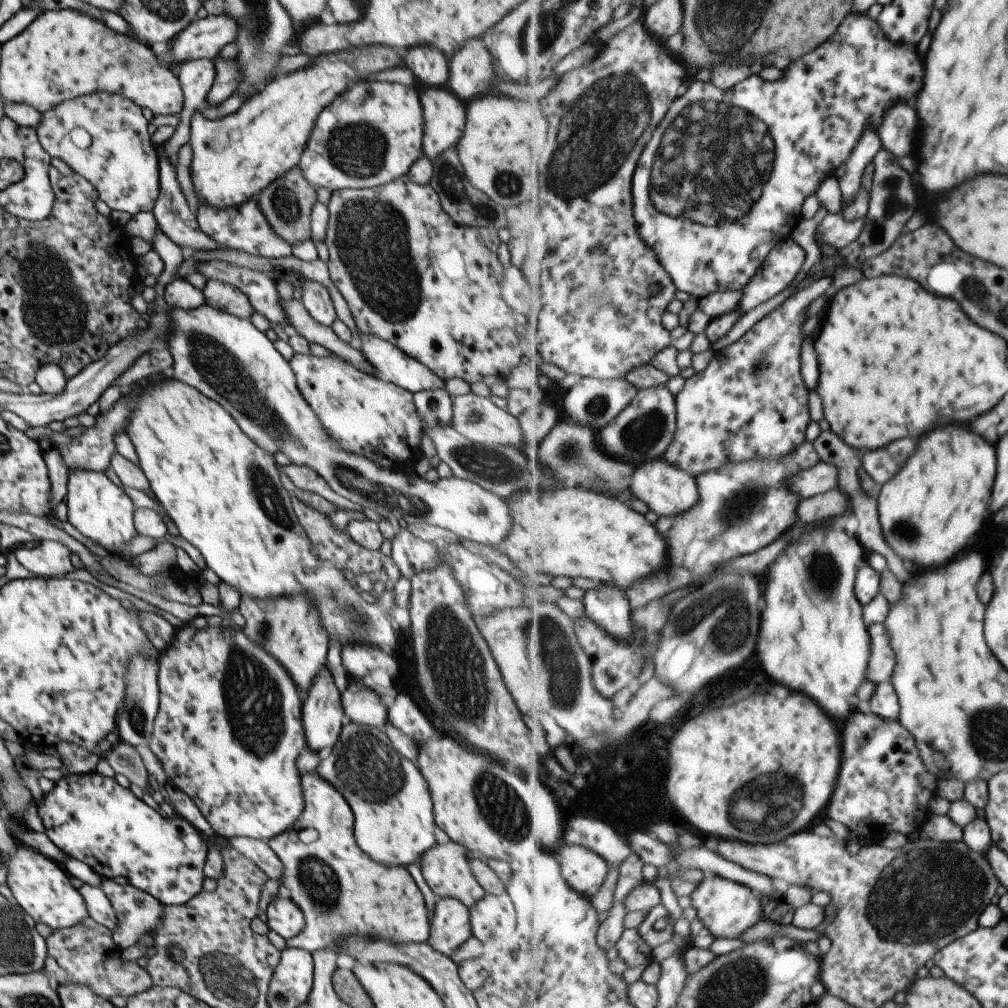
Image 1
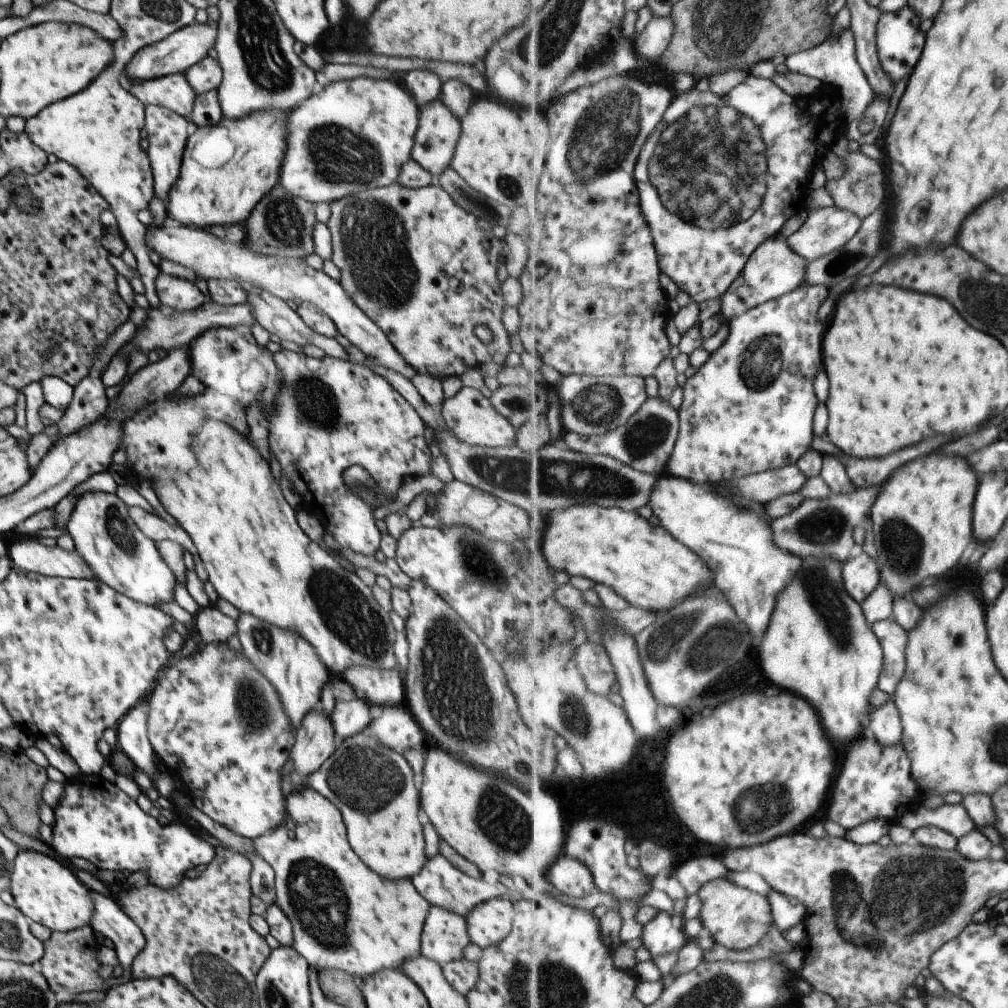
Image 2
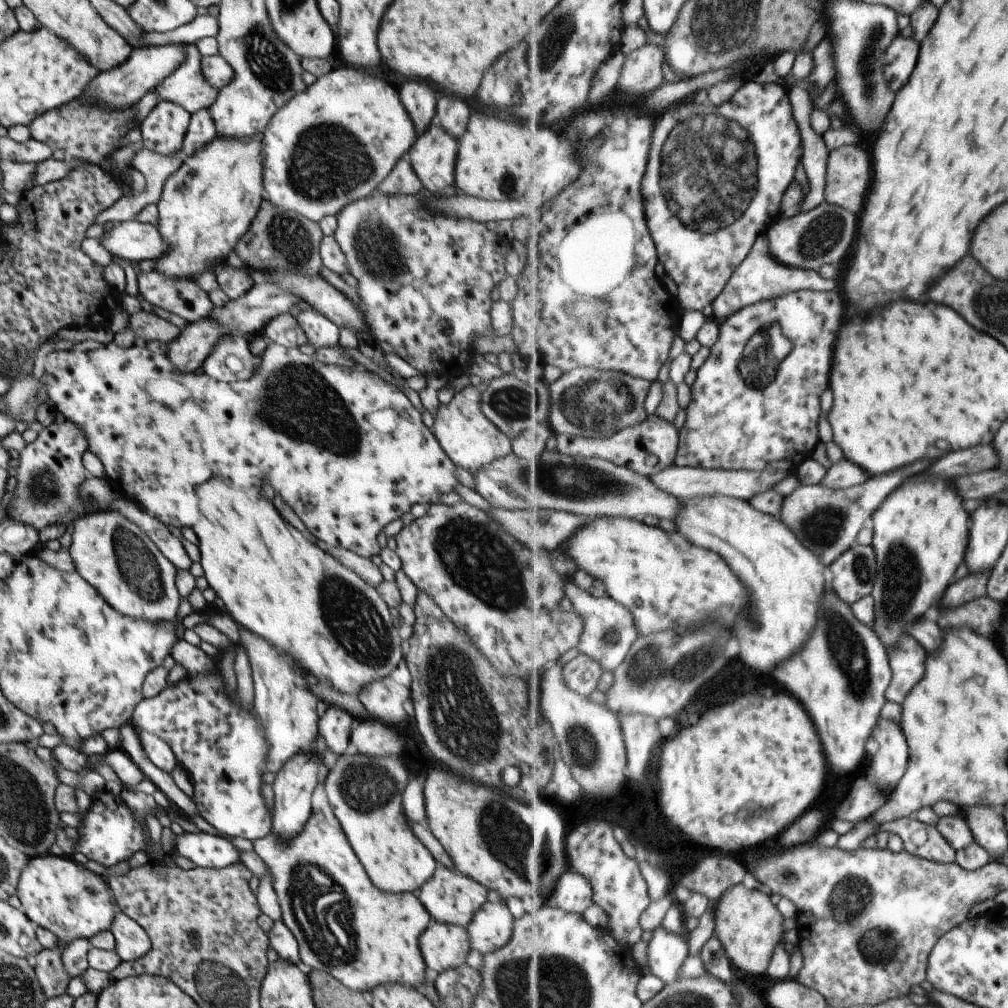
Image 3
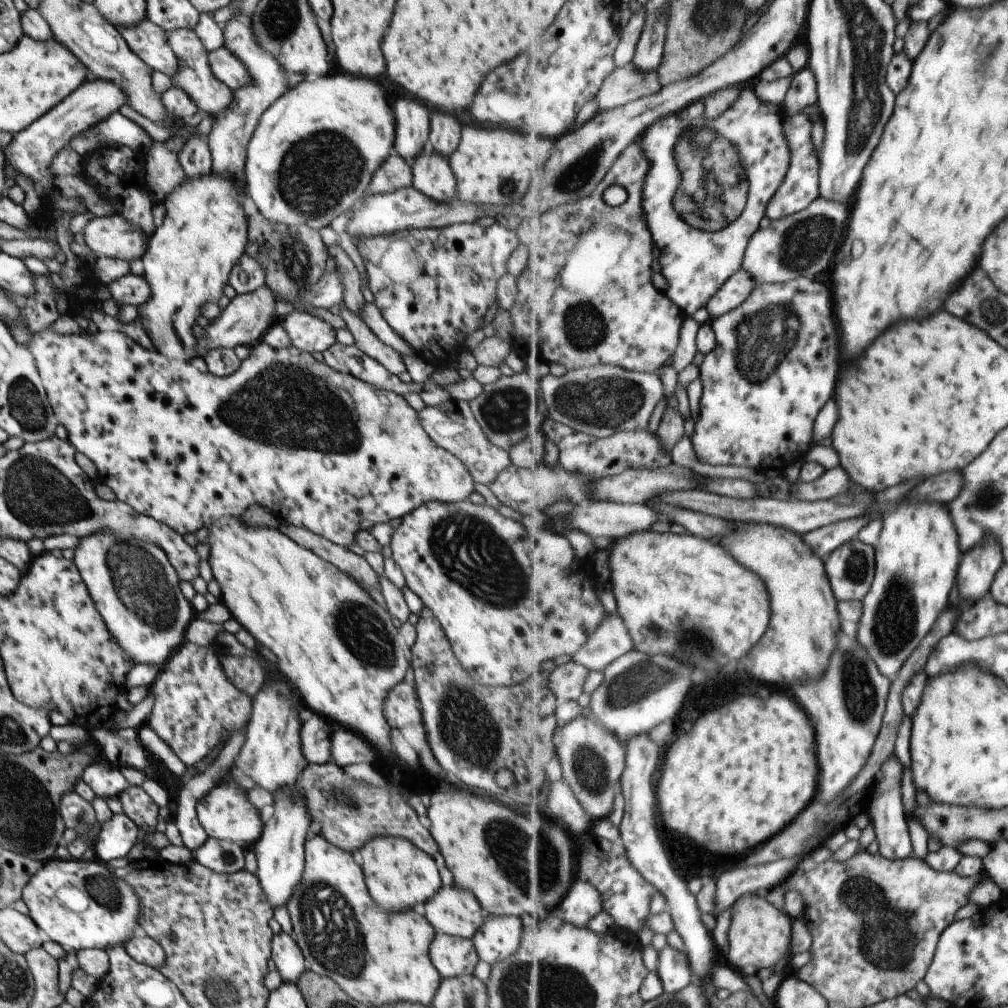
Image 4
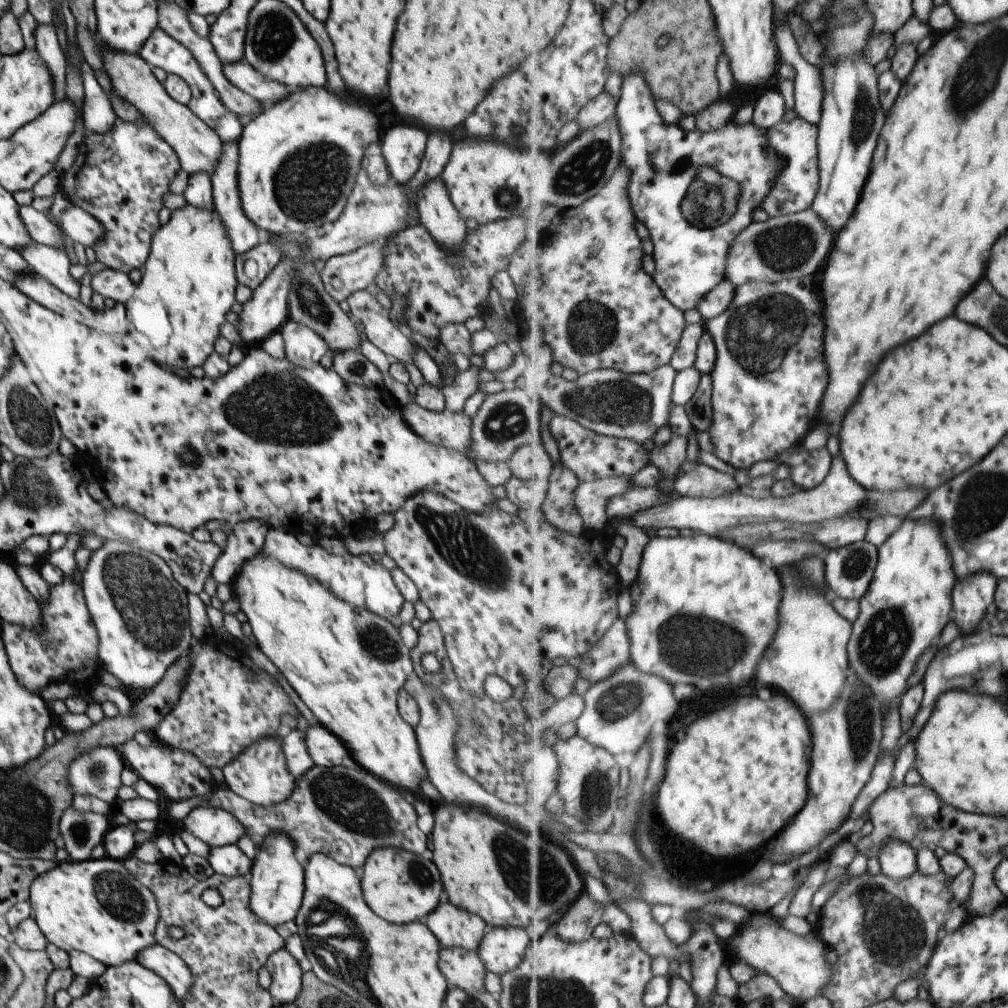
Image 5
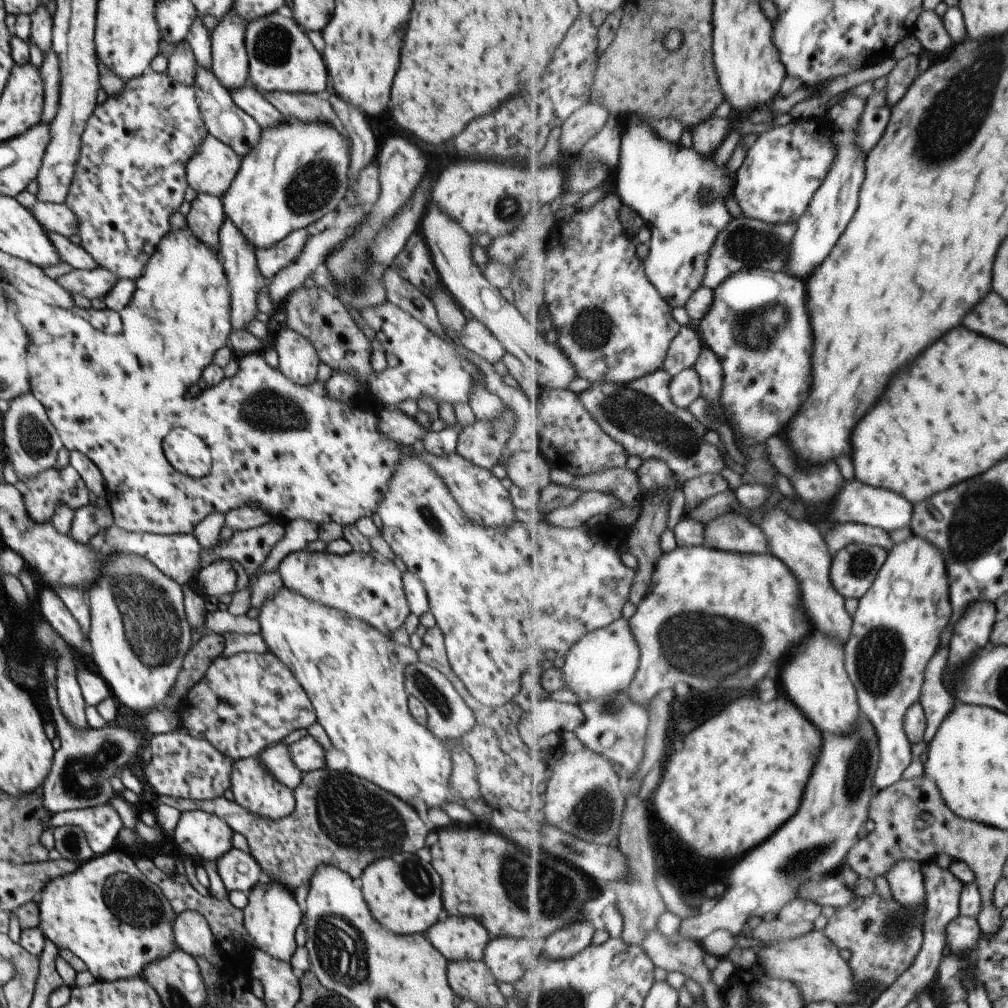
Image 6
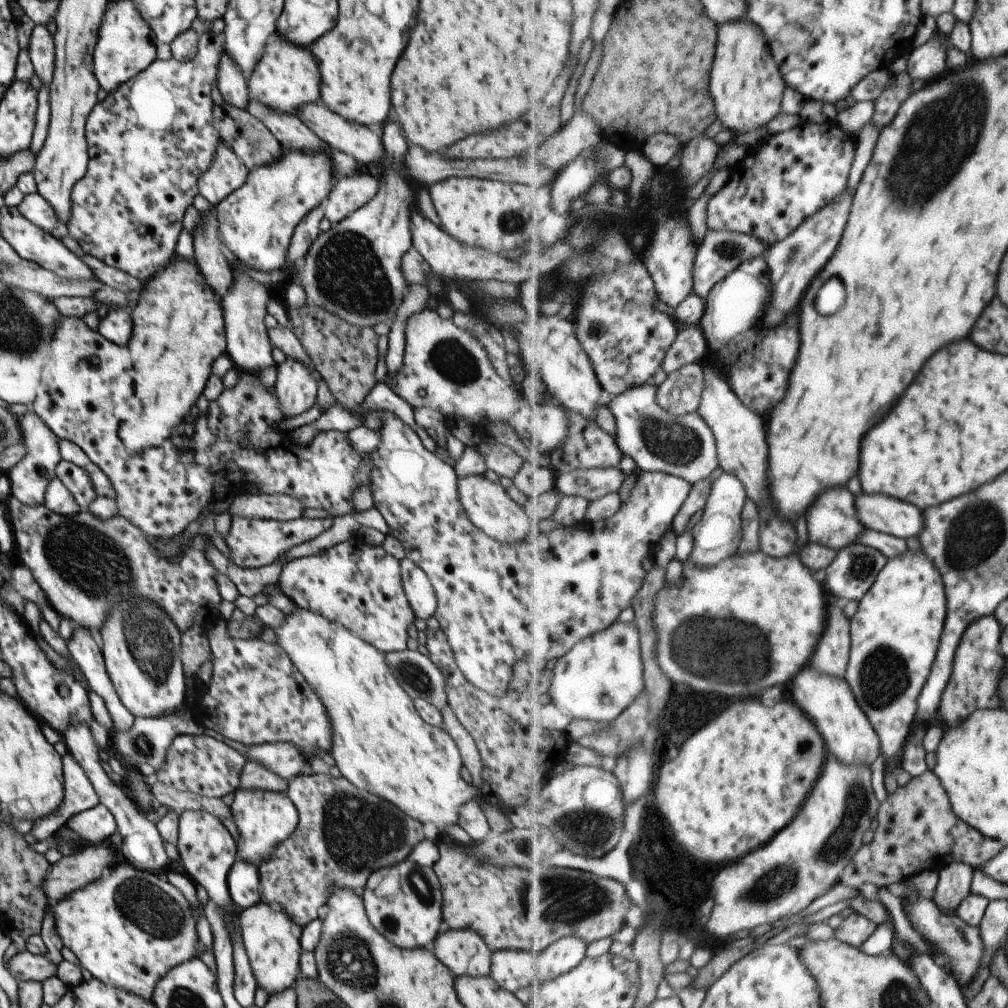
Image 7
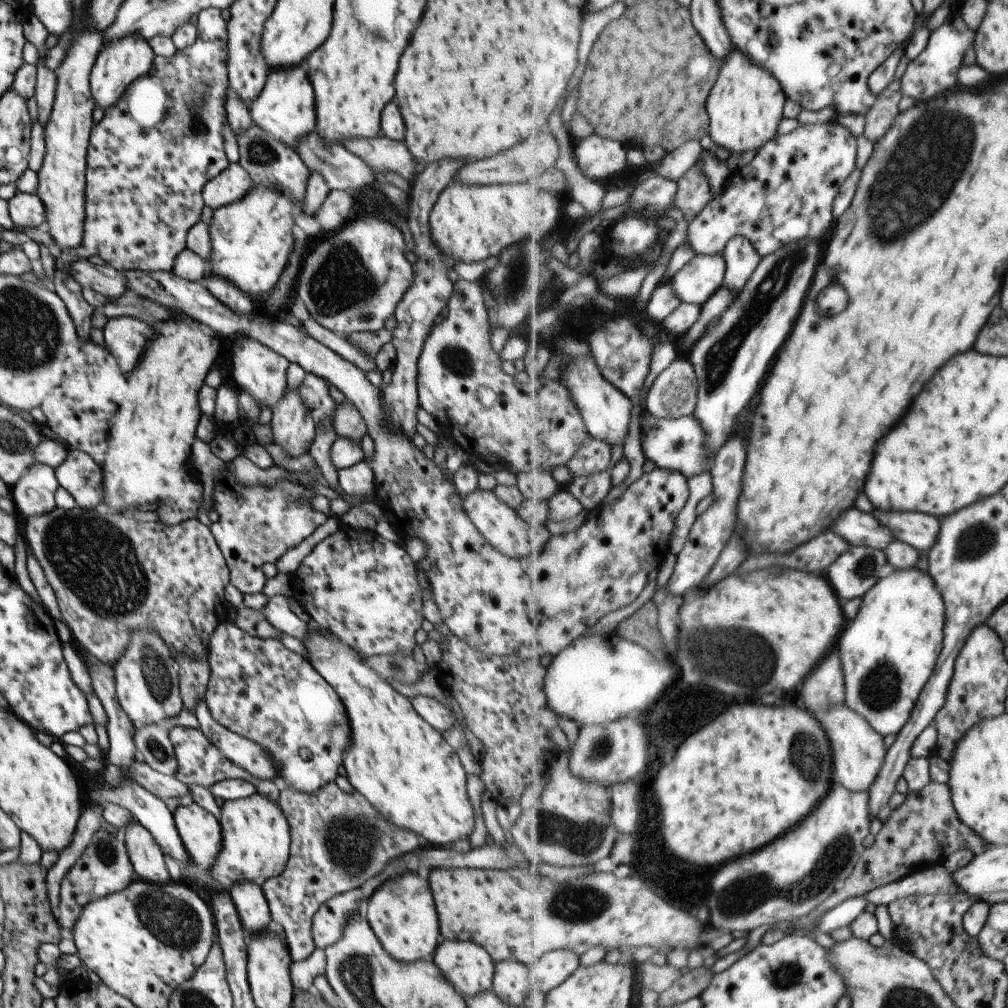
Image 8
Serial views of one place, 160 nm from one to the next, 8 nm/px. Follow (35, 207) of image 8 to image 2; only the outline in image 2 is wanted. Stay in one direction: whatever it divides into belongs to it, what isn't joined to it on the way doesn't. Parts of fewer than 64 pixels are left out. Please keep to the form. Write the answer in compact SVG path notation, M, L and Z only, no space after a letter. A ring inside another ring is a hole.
M162 224L151 228L146 227L143 244L147 250L155 252L161 260L169 260L189 268L204 280L233 279L239 284L247 282L250 286L269 292L280 300L301 300L301 302L313 304L313 307L333 322L339 335L361 350L367 364L393 370L405 376L409 381L411 381L411 376L416 374L415 370L389 344L385 334L355 306L355 302L347 296L341 284L325 276L322 271L313 270L303 259L257 254L243 248L243 245L229 244L229 240L217 240L215 236L209 236L207 232L197 230L193 226L179 228L179 226Z

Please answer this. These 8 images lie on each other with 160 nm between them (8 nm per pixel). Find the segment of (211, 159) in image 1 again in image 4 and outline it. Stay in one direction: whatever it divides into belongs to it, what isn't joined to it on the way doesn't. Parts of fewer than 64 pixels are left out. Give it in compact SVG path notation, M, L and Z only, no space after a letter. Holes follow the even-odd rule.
M205 174L205 176L199 176L199 178L189 178L185 179L177 188L173 188L167 196L165 196L164 201L161 203L165 208L165 218L161 222L161 226L153 231L153 234L147 240L147 246L145 246L145 252L140 257L142 263L143 275L142 277L147 282L149 286L149 300L140 307L137 307L137 316L141 317L141 327L145 330L147 336L151 340L155 351L159 352L165 358L171 358L171 360L179 360L182 362L189 361L195 357L195 337L193 336L191 329L195 325L195 319L199 314L199 308L205 300L217 300L223 292L221 288L227 285L227 278L231 272L231 268L237 263L237 260L244 254L244 247L246 244L246 227L245 224L246 214L242 208L242 201L247 198L247 194L244 189L244 184L239 184L237 180L233 178L227 178L227 176L221 176L221 174Z

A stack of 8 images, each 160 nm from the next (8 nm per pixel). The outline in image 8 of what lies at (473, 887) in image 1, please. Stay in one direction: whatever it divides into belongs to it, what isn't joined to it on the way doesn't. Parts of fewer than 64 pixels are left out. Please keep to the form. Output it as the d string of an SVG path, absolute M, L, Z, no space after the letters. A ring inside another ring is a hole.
M445 939L436 946L432 960L464 999L492 988L494 964L476 942Z

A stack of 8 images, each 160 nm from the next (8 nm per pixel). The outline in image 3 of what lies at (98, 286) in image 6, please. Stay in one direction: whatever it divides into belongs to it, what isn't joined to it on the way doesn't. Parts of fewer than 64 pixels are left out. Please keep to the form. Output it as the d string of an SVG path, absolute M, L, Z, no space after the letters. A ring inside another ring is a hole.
M149 271L136 275L138 294L149 302L152 307L159 307L176 316L181 316L188 323L196 323L205 319L208 312L213 308L207 298L207 293L199 290L191 279L168 279L157 271Z

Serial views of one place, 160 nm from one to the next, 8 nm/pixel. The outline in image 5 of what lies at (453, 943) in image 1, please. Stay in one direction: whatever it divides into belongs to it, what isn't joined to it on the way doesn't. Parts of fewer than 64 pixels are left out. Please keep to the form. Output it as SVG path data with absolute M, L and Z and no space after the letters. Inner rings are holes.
M440 948L437 965L449 989L459 988L465 992L471 992L473 988L484 990L483 978L487 971L475 951Z

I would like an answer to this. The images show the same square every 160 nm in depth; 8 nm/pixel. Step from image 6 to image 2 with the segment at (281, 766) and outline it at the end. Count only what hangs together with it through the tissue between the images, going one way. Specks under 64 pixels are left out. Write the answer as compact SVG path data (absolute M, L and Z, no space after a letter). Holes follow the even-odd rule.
M347 700L337 702L331 712L331 728L333 734L339 734L341 740L349 738L357 732L363 731L371 722L369 716L369 705L364 700Z

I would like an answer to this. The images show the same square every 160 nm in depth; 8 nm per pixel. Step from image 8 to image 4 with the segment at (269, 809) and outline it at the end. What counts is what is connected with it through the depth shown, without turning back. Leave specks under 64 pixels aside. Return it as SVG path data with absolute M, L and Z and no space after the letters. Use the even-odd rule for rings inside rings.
M263 683L259 691L252 697L251 702L251 716L247 720L245 728L245 740L243 740L243 746L239 750L239 754L235 756L233 760L234 770L243 773L247 778L250 778L255 786L265 789L271 795L275 790L281 790L285 786L289 788L293 787L298 780L298 775L303 771L305 766L308 766L301 754L301 748L299 748L299 728L301 728L302 722L297 718L299 712L293 708L291 700L277 694L271 686Z

